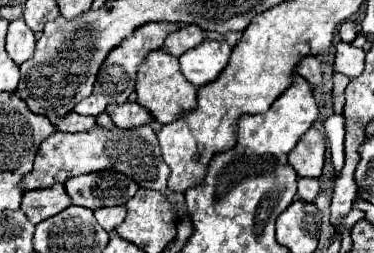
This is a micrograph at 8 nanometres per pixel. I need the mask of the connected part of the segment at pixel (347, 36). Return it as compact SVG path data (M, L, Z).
M346 20L342 26L340 26L340 38L342 42L354 42L358 30L356 30L356 24L352 20Z

